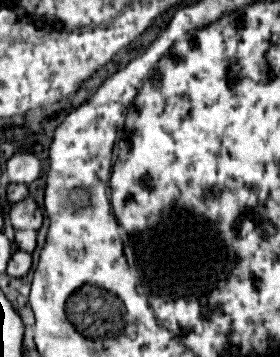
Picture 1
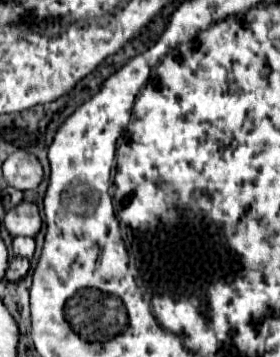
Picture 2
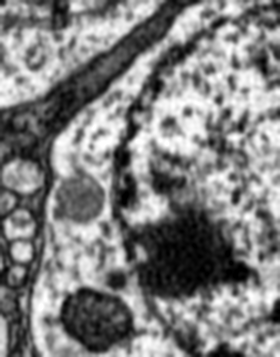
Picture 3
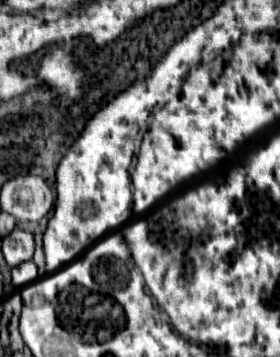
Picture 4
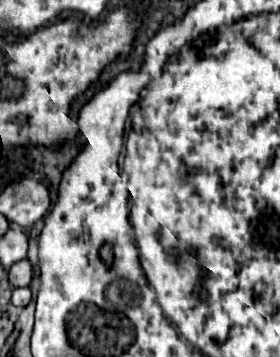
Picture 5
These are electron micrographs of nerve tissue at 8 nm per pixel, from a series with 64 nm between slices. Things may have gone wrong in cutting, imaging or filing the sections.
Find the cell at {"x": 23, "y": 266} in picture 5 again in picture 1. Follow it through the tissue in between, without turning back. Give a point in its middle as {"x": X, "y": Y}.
{"x": 26, "y": 240}

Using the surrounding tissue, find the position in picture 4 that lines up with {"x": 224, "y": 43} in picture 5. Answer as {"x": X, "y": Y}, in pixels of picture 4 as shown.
{"x": 240, "y": 66}

